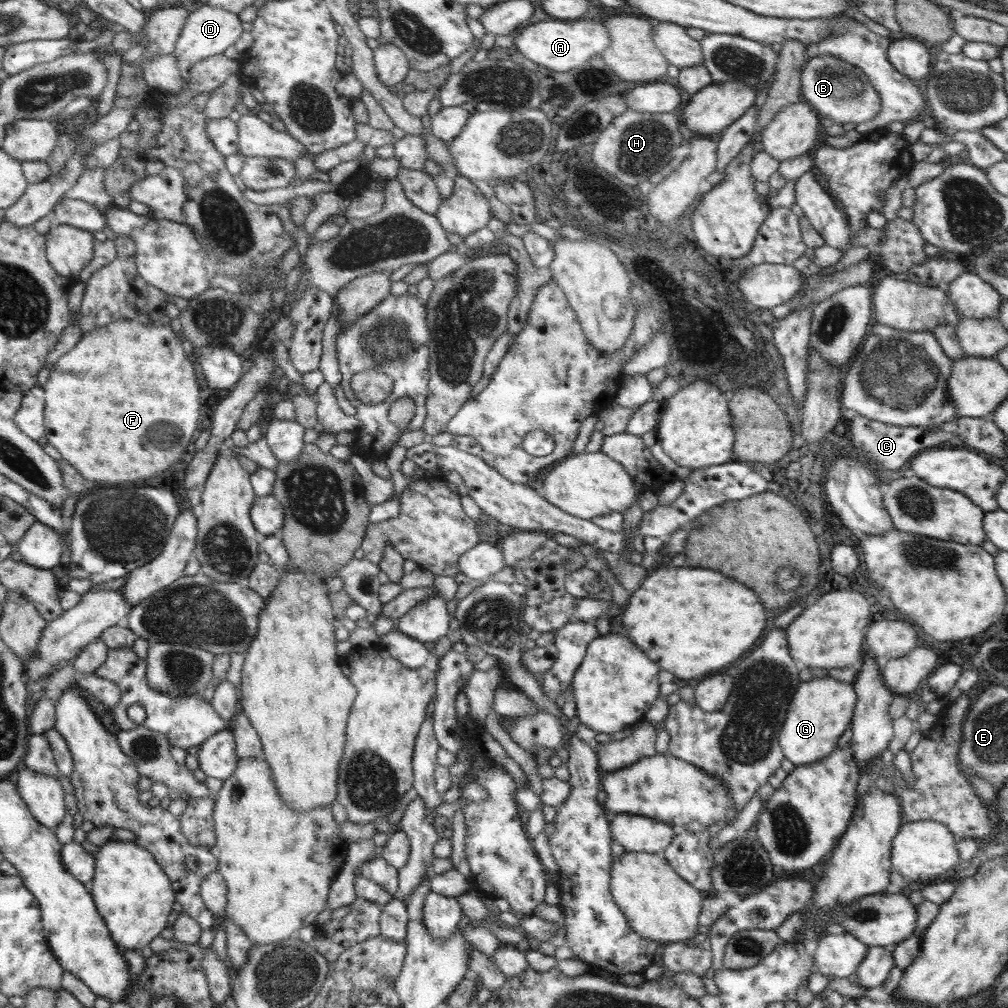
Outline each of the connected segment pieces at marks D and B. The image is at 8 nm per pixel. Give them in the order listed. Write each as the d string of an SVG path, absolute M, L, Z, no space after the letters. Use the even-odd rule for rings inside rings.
M202 1L201 4L193 6L193 9L189 11L174 49L175 59L182 67L186 68L195 62L204 60L204 58L224 53L226 48L232 46L245 32L240 23L241 20L236 14Z
M833 56L809 58L801 69L801 96L820 116L838 124L858 124L878 116L881 98L861 68Z

